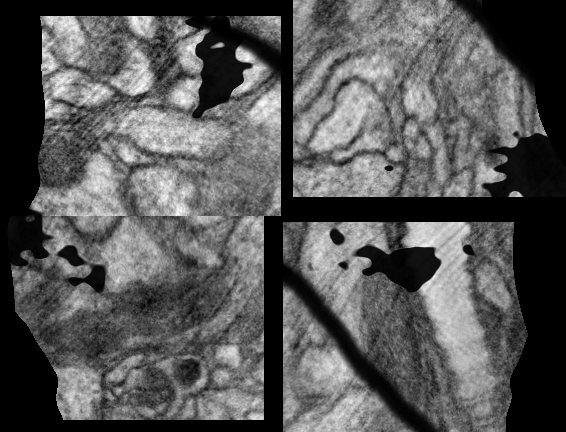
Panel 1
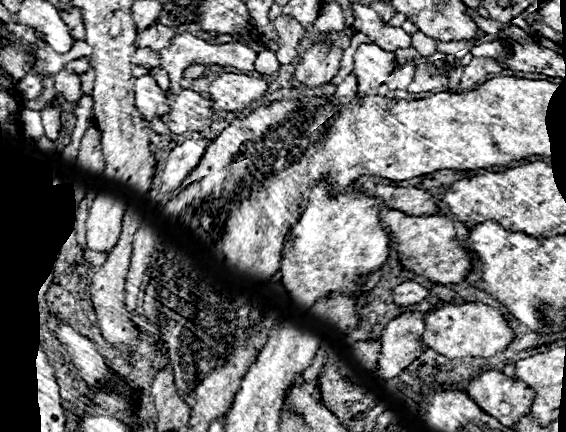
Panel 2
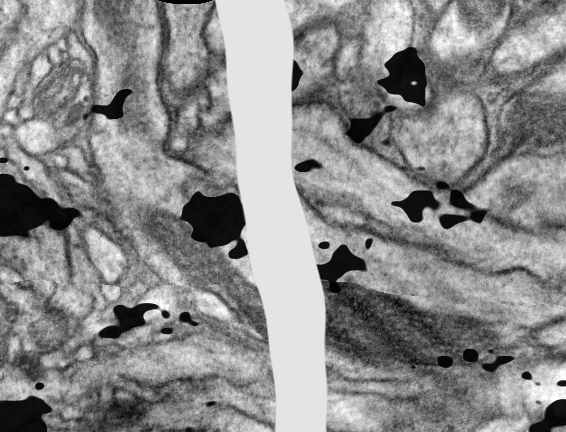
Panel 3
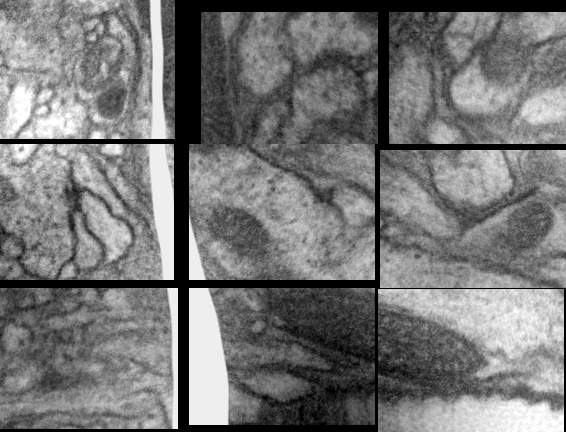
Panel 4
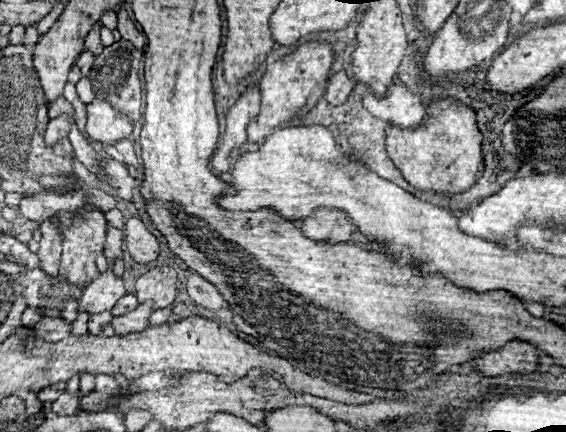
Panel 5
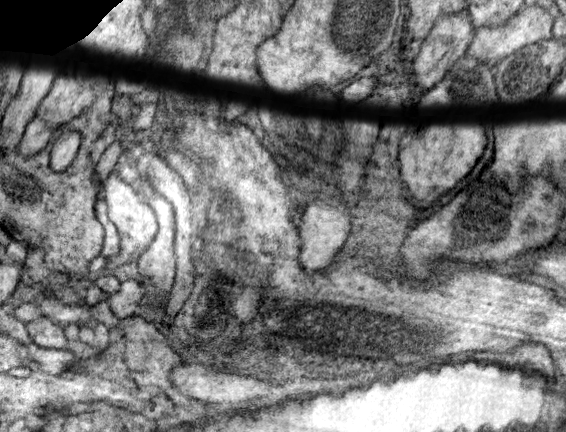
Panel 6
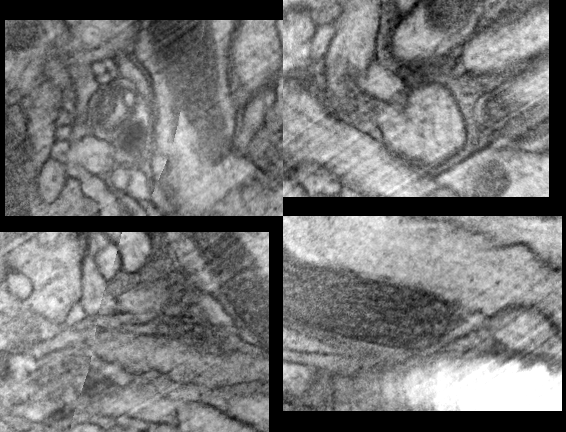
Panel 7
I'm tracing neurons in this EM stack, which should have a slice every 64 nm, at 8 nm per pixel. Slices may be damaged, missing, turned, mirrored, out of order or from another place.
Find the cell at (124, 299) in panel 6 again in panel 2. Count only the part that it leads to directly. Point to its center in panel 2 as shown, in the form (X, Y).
(190, 113)

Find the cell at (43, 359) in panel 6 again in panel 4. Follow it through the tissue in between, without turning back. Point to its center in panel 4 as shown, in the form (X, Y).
(17, 382)

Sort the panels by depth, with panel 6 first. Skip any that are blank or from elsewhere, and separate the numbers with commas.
6, 1, 4, 7, 3, 5, 2

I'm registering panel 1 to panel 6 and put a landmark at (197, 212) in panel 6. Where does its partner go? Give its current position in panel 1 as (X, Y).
(337, 34)

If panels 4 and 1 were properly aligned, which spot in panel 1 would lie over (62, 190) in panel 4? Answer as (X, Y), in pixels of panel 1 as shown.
(310, 170)

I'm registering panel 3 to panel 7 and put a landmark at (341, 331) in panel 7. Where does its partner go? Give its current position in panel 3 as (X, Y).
(399, 357)

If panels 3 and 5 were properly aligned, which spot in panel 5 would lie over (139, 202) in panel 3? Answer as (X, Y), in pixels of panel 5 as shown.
(179, 207)

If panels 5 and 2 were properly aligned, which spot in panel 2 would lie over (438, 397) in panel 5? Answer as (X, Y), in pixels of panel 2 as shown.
(134, 341)

